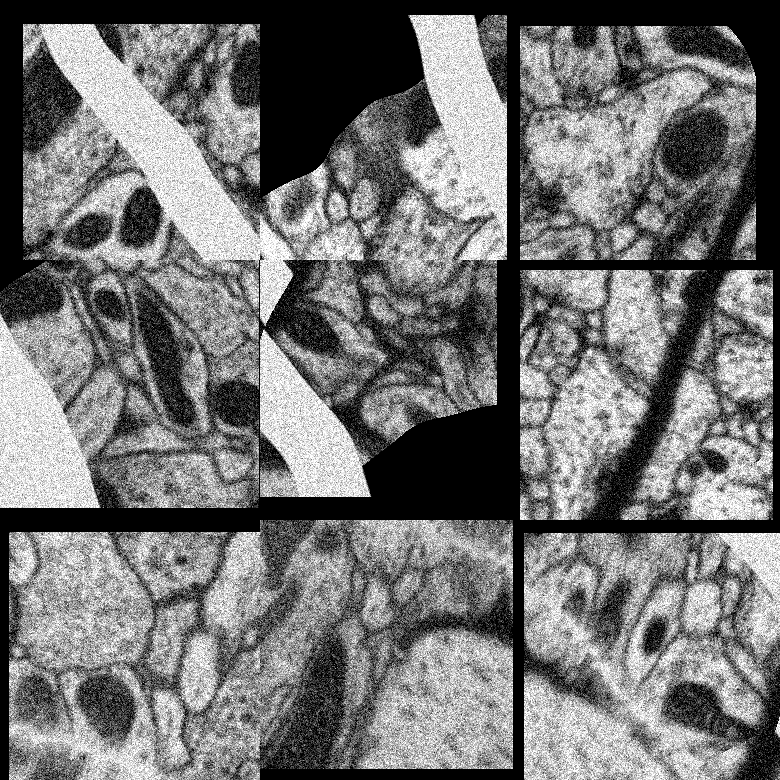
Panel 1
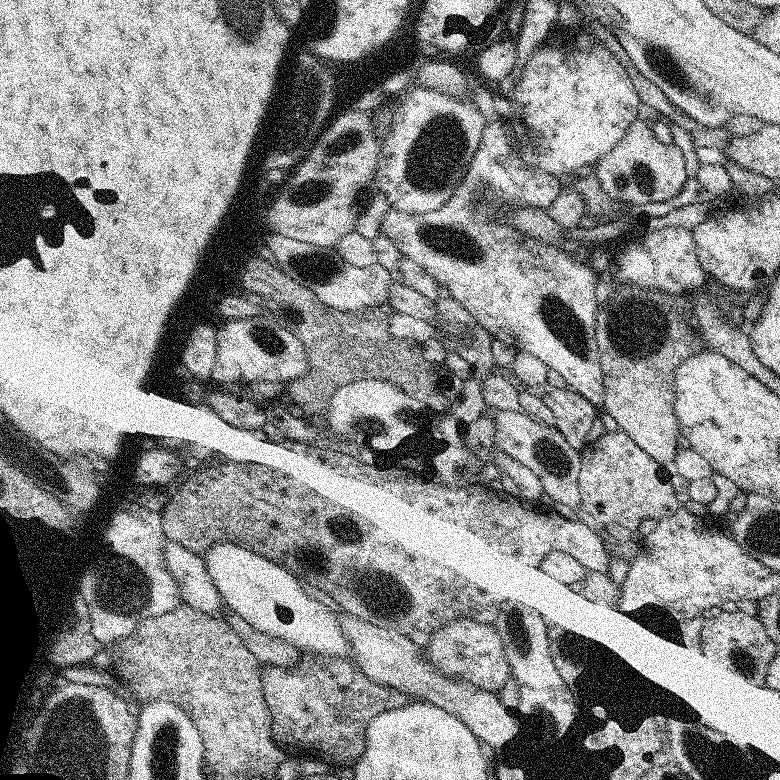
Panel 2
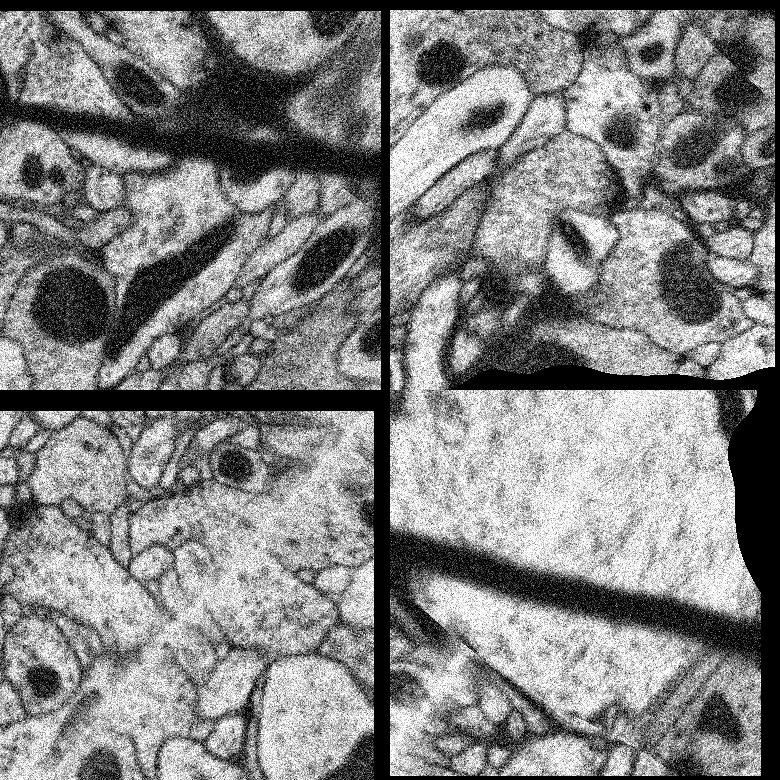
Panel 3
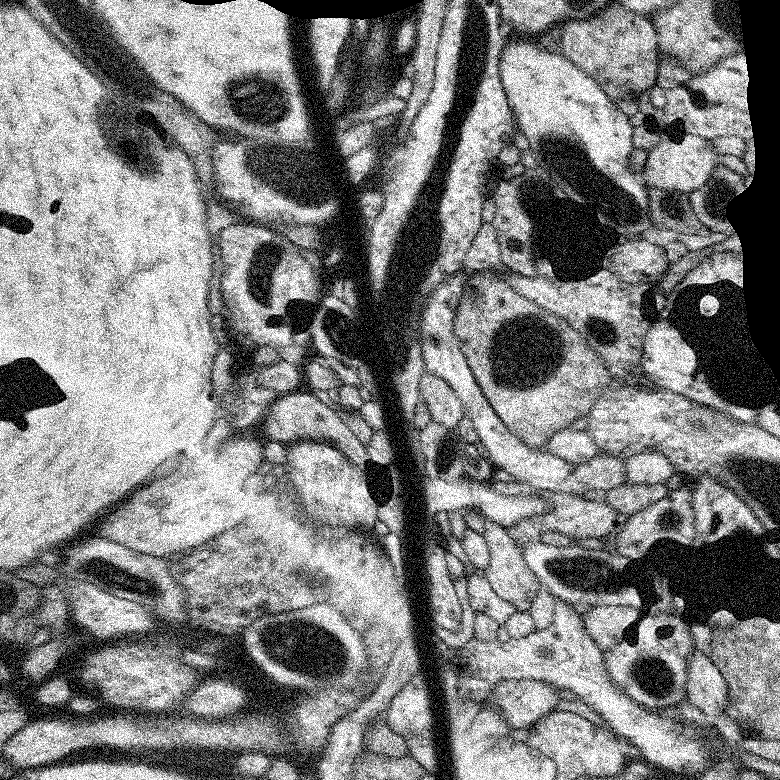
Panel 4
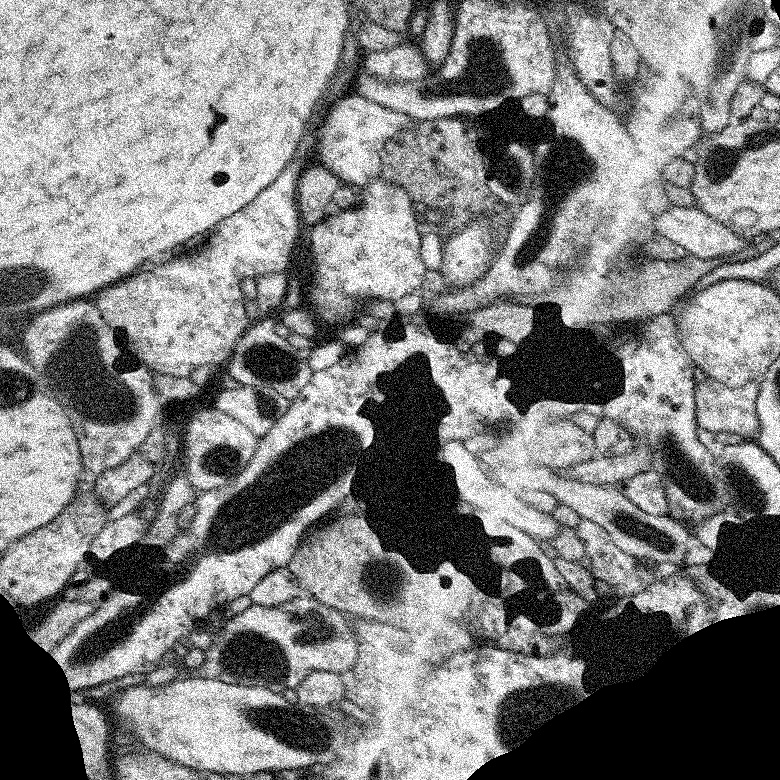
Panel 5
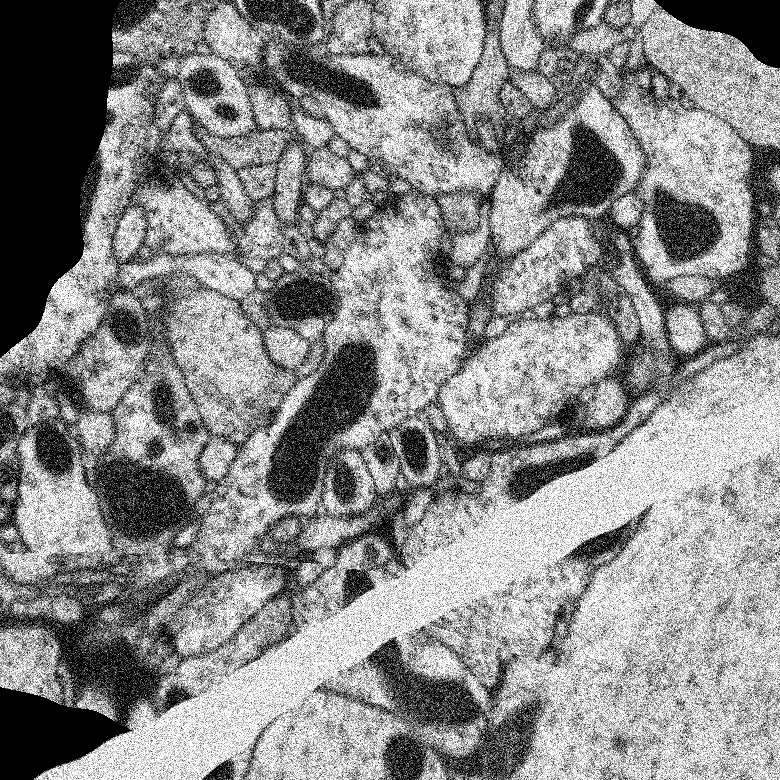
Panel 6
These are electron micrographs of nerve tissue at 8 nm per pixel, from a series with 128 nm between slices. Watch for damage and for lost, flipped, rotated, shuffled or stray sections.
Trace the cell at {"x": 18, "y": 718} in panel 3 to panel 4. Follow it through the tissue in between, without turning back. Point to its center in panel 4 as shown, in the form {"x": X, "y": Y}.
{"x": 706, "y": 691}

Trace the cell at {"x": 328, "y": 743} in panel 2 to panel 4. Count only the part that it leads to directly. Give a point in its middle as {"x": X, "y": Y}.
{"x": 369, "y": 770}

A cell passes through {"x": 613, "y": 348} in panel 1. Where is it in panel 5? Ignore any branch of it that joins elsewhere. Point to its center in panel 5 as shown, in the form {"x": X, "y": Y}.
{"x": 358, "y": 564}

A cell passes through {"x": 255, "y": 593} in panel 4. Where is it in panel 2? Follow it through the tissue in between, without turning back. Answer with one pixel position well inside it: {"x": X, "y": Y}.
{"x": 382, "y": 564}

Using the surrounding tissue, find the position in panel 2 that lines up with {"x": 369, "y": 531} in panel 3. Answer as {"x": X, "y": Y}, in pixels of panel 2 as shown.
{"x": 337, "y": 573}

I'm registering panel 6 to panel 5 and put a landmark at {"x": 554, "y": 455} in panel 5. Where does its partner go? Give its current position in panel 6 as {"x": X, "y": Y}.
{"x": 307, "y": 180}

